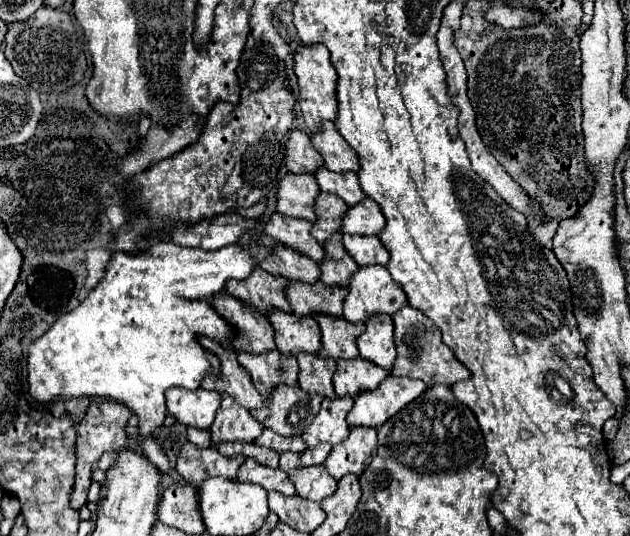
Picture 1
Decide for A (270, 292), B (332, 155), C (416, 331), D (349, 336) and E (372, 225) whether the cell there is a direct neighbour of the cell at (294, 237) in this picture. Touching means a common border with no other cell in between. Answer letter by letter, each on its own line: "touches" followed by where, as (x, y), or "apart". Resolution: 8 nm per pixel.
A: apart
B: apart
C: apart
D: apart
E: apart

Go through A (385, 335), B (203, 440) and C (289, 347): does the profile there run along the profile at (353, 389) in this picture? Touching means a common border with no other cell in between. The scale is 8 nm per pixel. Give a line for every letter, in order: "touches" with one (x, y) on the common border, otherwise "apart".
A: touches (374, 363)
B: apart
C: apart

